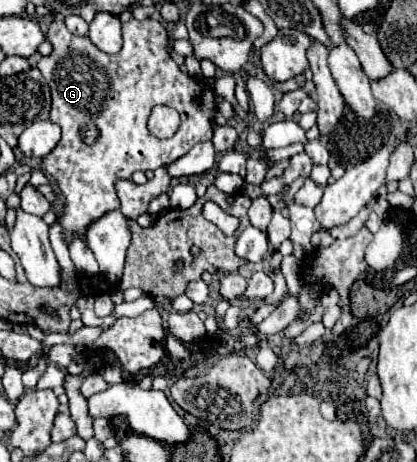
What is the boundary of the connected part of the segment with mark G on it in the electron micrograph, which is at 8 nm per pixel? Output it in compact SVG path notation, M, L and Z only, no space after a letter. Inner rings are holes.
M132 18L122 24L124 46L120 54L114 56L100 52L88 36L80 38L70 34L62 20L50 24L46 38L52 42L54 52L40 58L38 70L52 86L50 120L60 124L62 140L42 160L42 168L48 176L56 178L64 196L60 226L66 244L70 244L74 236L84 240L88 228L96 220L120 206L114 190L118 178L130 178L138 168L146 172L168 166L184 156L194 144L210 142L216 126L218 100L208 84L184 74L170 58L170 38L158 20ZM156 104L178 110L182 118L172 138L161 140L148 130L148 116ZM90 122L100 130L100 138L94 146L86 146L80 138L80 128Z

